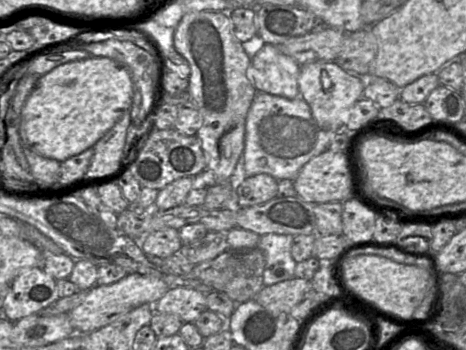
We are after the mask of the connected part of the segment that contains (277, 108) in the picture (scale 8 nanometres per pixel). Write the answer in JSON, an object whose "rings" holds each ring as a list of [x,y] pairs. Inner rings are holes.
{"rings":[[[256,92],[246,116],[242,154],[245,176],[267,174],[277,181],[293,180],[307,162],[328,150],[334,134],[317,123],[302,99]]]}

